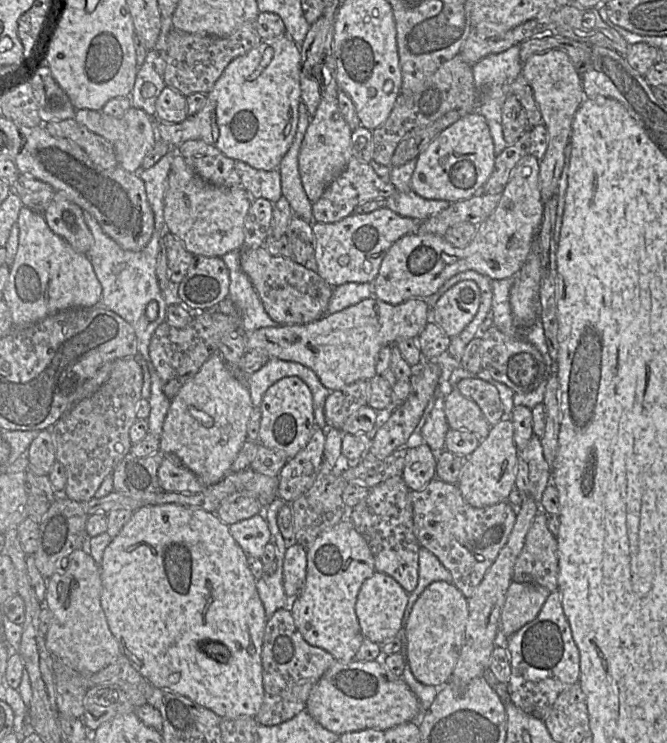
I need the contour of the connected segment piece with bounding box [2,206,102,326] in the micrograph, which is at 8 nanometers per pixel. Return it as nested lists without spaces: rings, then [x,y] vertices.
[[[26,206],[20,209],[16,224],[19,244],[2,299],[9,307],[14,326],[28,326],[67,309],[90,308],[100,303],[102,286],[87,254],[75,251],[49,228],[42,213]]]

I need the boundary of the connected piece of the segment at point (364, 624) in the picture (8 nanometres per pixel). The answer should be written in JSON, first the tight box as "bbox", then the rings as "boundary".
{"bbox":[355,571,409,645],"boundary":[[[376,571],[362,584],[355,611],[365,638],[383,645],[400,635],[409,593],[388,574]]]}

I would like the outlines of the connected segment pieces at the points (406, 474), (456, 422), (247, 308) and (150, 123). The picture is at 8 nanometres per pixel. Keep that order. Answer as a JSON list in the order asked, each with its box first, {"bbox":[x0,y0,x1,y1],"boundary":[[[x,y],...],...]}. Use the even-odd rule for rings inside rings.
[{"bbox":[401,445,436,491],"boundary":[[[428,445],[408,449],[401,477],[411,491],[423,490],[436,477],[436,455]]]},{"bbox":[444,387,492,440],"boundary":[[[452,387],[445,397],[444,412],[451,429],[472,432],[480,440],[485,439],[491,430],[492,426],[477,403],[463,396],[457,387]]]},{"bbox":[222,251,280,333],"boundary":[[[231,251],[222,256],[229,269],[230,287],[228,298],[238,311],[239,329],[243,333],[260,328],[280,326],[266,313],[250,279],[240,264],[240,251]]]},{"bbox":[74,106,159,174],"boundary":[[[133,106],[121,117],[113,117],[102,111],[78,109],[74,119],[91,132],[108,140],[114,147],[118,166],[130,173],[139,174],[144,157],[159,140],[156,132],[156,121],[153,116]]]}]

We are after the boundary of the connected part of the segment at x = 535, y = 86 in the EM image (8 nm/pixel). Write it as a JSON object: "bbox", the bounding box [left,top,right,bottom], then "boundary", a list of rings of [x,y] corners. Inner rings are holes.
{"bbox":[522,49,586,204],"boundary":[[[558,49],[533,54],[524,63],[522,76],[533,90],[534,99],[548,133],[548,145],[539,162],[538,184],[543,204],[551,197],[557,198],[557,185],[565,166],[565,148],[570,140],[573,117],[586,98],[581,79],[568,55]]]}

